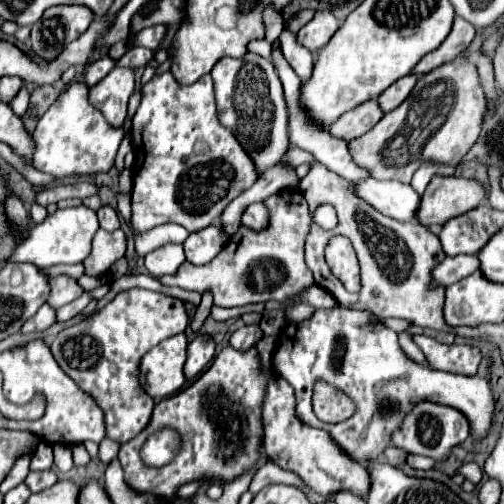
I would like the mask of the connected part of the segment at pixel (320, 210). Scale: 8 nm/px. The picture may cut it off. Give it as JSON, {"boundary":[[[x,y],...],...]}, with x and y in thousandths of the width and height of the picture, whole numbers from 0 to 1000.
{"boundary":[[[637,407],[637,411],[629,411],[621,438],[629,446],[637,446],[641,454],[661,454],[669,446],[669,427],[665,427],[657,407]]]}

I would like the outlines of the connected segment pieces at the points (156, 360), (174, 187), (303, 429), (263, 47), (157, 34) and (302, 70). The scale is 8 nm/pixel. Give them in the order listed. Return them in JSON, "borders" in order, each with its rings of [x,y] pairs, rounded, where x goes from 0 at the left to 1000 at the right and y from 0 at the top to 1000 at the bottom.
{"borders":[[[[363,661],[343,665],[319,677],[312,688],[300,688],[292,704],[280,708],[276,752],[280,768],[304,792],[327,792],[363,772],[363,724],[371,704],[371,673]]],[[[323,145],[304,153],[280,177],[280,208],[264,228],[264,300],[268,300],[268,331],[264,331],[264,454],[284,462],[323,442],[351,442],[363,446],[371,458],[399,458],[415,446],[427,446],[438,431],[442,415],[490,371],[498,371],[514,339],[502,331],[502,315],[482,300],[470,272],[450,256],[438,252],[431,236],[431,204],[423,181],[419,149],[399,153],[383,169],[355,169],[343,149]]],[[[538,744],[522,792],[522,883],[542,919],[554,927],[589,938],[613,966],[621,966],[637,982],[653,982],[665,974],[700,974],[716,986],[728,986],[732,978],[732,938],[728,927],[708,919],[704,911],[692,911],[685,895],[653,871],[649,855],[613,847],[609,839],[597,839],[585,823],[585,780],[581,768],[558,752],[558,744]]],[[[506,77],[506,81],[494,89],[494,101],[514,105],[518,113],[530,113],[530,117],[534,117],[534,109],[538,109],[538,89],[534,89],[530,77]]],[[[308,50],[308,54],[292,54],[292,58],[284,58],[280,65],[272,65],[272,81],[268,81],[268,89],[284,89],[284,93],[292,93],[292,97],[312,97],[315,93],[315,85],[323,81],[323,73],[327,73],[327,50]]],[[[565,54],[554,69],[554,85],[558,85],[558,101],[565,117],[585,137],[585,145],[597,153],[597,161],[613,157],[613,145],[621,133],[621,105],[605,97],[597,85],[589,85],[589,65]]]]}

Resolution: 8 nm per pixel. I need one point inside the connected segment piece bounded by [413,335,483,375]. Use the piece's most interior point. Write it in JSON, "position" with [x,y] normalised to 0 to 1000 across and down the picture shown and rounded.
{"position":[921,712]}

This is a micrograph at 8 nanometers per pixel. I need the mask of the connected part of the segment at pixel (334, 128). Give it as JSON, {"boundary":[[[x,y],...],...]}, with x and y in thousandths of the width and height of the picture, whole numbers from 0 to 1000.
{"boundary":[[[728,200],[696,220],[688,220],[685,228],[677,228],[661,248],[657,248],[657,264],[669,268],[669,276],[708,276],[716,268],[724,268],[736,252],[744,252],[744,244],[760,232],[760,220],[752,216],[748,200]]]}

